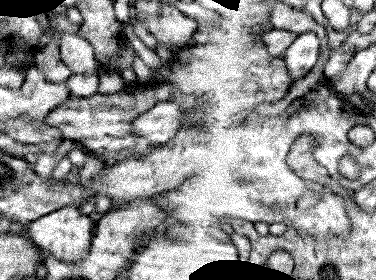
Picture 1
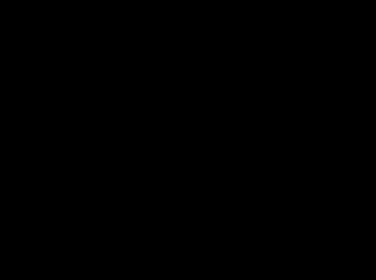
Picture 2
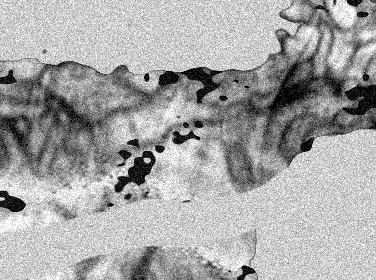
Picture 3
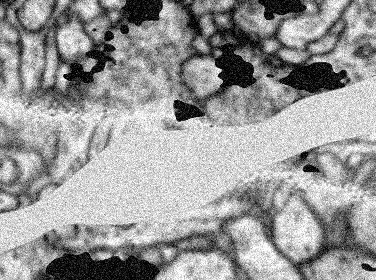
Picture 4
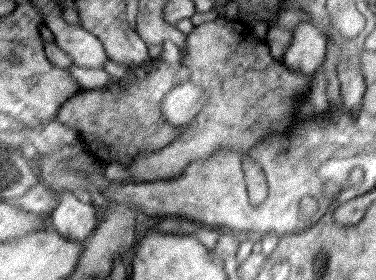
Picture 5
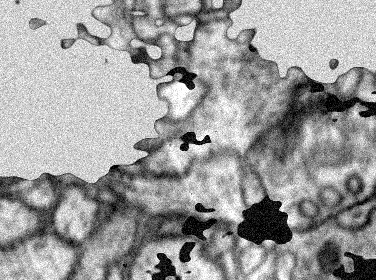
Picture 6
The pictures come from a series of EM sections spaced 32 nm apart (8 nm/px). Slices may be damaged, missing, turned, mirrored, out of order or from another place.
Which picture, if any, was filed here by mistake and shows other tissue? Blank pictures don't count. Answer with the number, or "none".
none

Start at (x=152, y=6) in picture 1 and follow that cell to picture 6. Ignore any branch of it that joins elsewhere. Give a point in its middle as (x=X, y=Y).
(x=185, y=4)

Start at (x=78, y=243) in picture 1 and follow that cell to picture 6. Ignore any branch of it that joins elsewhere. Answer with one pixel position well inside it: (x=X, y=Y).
(x=75, y=216)

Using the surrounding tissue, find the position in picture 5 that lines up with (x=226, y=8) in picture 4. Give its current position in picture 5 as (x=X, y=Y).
(x=149, y=38)

